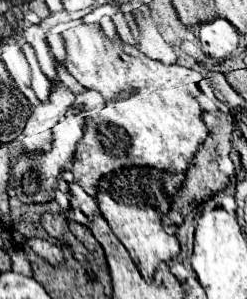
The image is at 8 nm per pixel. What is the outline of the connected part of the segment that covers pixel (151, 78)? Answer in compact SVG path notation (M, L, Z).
M143 55L143 67L139 67L135 75L143 75L143 83L135 83L131 95L107 99L101 115L91 125L85 125L83 137L77 143L71 173L75 175L75 183L91 197L97 193L99 179L121 167L155 167L171 173L185 173L195 151L207 137L207 125L201 119L203 103L201 111L195 95L199 88L205 95L215 95L213 85L222 73L216 72L199 82L201 75L197 71L181 65L163 65Z

